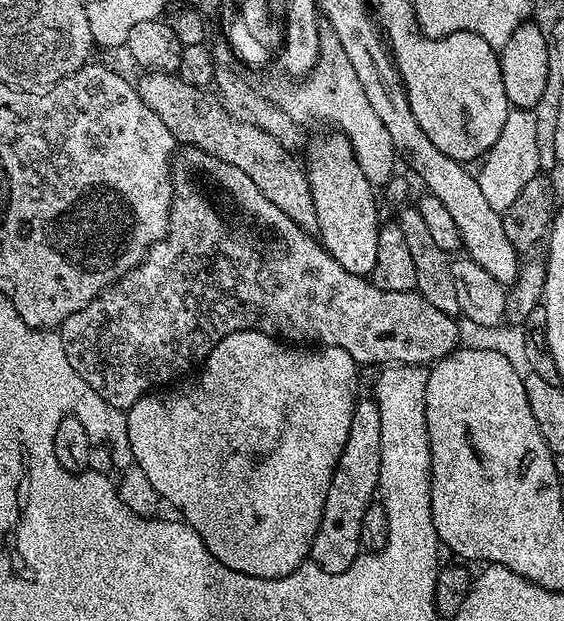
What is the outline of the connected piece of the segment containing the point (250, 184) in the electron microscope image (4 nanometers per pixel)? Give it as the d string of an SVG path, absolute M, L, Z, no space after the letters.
M187 145L181 146L177 150L171 169L172 204L168 218L168 231L164 238L159 239L145 253L143 261L138 266L130 268L117 283L112 283L101 295L94 297L94 301L90 301L90 305L78 309L78 313L70 313L70 317L66 317L66 321L62 321L58 328L58 334L62 337L62 346L66 349L66 356L70 357L70 365L74 365L79 377L82 377L86 384L90 385L95 393L98 393L98 396L102 397L110 406L121 409L130 408L134 405L134 401L138 401L149 391L159 388L161 385L171 384L177 377L187 376L189 372L203 364L204 358L212 352L214 345L218 345L218 341L222 341L222 337L235 331L261 331L271 335L273 339L287 341L292 345L323 345L346 349L346 353L350 353L350 357L357 365L364 365L364 363L431 365L436 360L444 359L450 352L457 350L458 344L461 342L461 340L459 341L460 331L456 328L457 320L453 316L442 313L439 309L434 309L434 306L430 305L417 290L403 291L402 293L383 291L374 286L371 278L346 273L346 269L342 269L342 265L338 265L338 261L334 261L334 257L330 257L330 253L319 238L313 237L305 230L303 233L298 233L298 229L294 229L294 225L290 225L292 219L286 217L286 213L278 213L278 209L268 211L268 215L272 217L272 221L270 221L272 225L262 225L262 221L252 225L250 223L252 209L264 209L264 203L268 199L260 197L262 189L258 189L258 185L254 185L254 181L250 181L250 177L246 177L246 173L242 173L242 169L237 169L236 166L230 165L202 149Z

